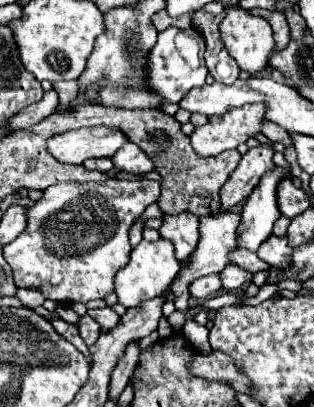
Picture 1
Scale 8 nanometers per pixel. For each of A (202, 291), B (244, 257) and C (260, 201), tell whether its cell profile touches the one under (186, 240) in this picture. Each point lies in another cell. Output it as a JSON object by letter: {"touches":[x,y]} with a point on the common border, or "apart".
{"A":"apart","B":"apart","C":"apart"}

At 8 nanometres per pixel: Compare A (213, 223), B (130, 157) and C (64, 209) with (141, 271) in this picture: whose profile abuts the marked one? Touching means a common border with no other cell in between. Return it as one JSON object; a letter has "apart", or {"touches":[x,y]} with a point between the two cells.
{"A":{"touches":[175,276]},"B":"apart","C":{"touches":[119,270]}}

